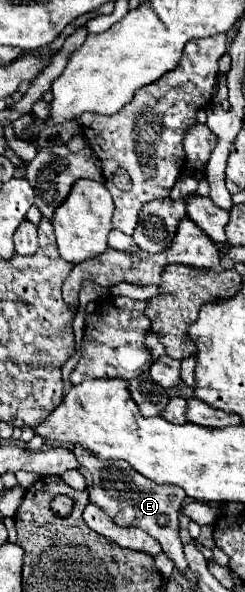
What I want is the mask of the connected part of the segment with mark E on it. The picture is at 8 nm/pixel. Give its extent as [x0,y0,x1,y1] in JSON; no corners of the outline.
[73,446,187,572]

